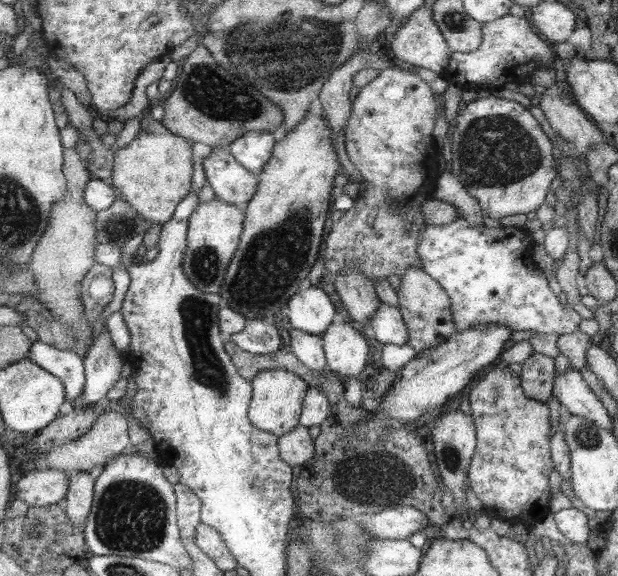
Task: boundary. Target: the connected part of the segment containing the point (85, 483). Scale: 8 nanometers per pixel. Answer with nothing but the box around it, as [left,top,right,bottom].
[64,473,95,532]

